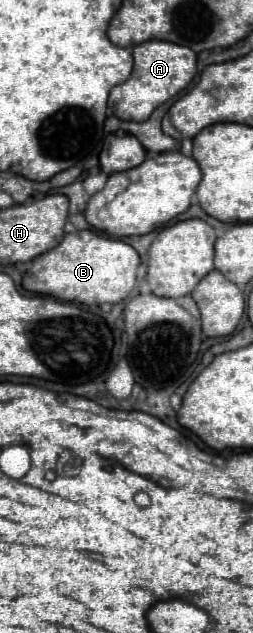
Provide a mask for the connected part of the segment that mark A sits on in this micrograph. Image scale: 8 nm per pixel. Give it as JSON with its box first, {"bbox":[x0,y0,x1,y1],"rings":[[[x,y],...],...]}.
{"bbox":[109,40,197,122],"rings":[[[149,40],[137,44],[133,46],[133,58],[135,66],[131,78],[115,86],[109,94],[109,108],[121,120],[137,120],[137,122],[147,120],[159,104],[167,102],[169,98],[185,90],[197,72],[197,54],[191,48],[173,42]]]}

